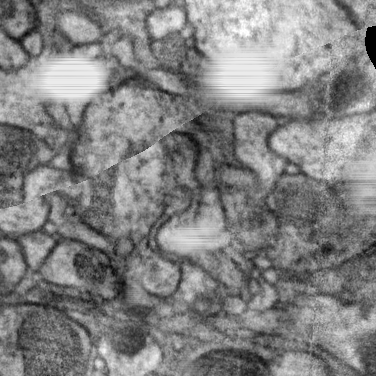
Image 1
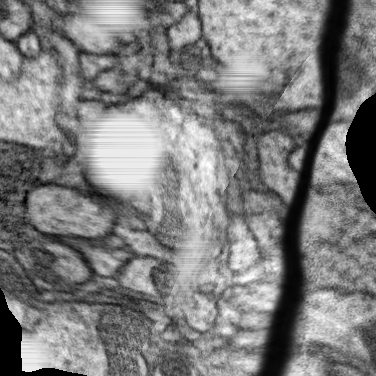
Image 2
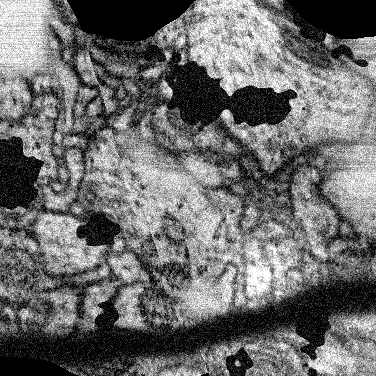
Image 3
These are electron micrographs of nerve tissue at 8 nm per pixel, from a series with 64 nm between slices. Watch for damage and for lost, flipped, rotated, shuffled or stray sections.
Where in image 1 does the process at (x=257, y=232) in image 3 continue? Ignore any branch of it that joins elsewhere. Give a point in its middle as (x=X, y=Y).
(x=237, y=178)

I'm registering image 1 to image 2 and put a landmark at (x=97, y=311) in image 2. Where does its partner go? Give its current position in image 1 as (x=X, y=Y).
(x=21, y=314)

